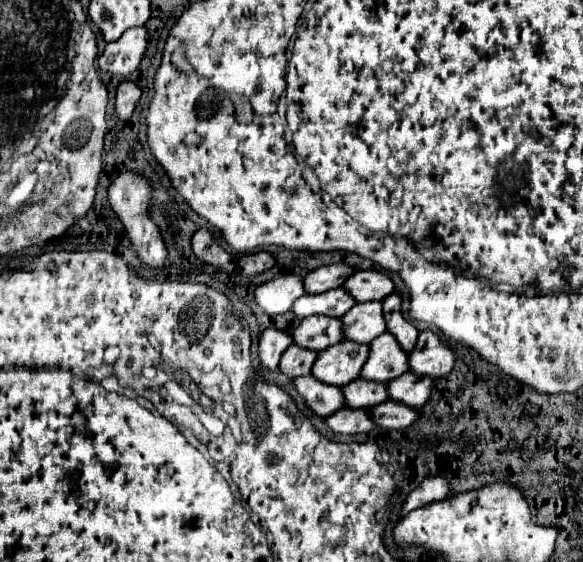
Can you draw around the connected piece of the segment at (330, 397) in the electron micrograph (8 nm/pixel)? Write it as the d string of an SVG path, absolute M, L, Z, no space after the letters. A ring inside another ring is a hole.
M304 375L294 379L298 393L306 399L306 405L320 417L328 417L346 405L342 387L326 385L314 375Z

